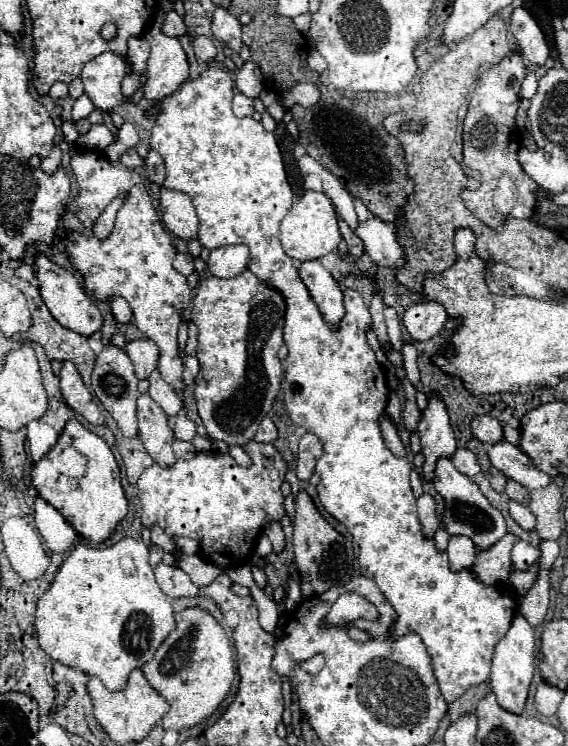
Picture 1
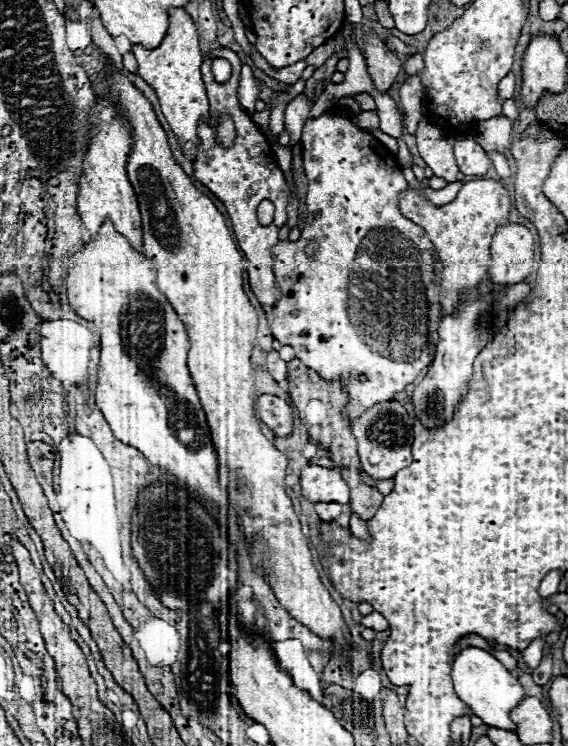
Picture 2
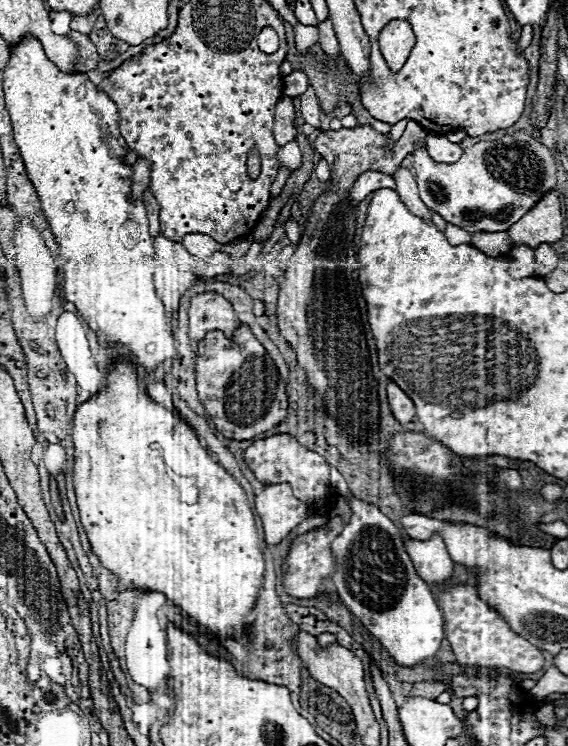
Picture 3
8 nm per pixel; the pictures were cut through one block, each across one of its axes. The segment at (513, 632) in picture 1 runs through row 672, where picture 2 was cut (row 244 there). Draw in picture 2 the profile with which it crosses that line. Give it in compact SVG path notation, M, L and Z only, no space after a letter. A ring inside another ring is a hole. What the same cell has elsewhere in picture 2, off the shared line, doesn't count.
M510 222L496 230L490 248L492 264L488 276L494 284L522 282L532 270L534 238L526 226Z

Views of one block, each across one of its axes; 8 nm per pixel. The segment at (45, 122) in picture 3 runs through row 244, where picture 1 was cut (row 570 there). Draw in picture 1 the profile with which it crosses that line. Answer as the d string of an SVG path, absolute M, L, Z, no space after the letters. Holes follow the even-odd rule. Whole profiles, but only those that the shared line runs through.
M122 538L110 548L78 544L62 562L50 590L40 596L34 624L40 648L50 658L100 678L108 690L122 690L128 682L128 674L150 662L158 646L176 628L172 600L156 584L152 566L148 564L148 548L136 538Z

